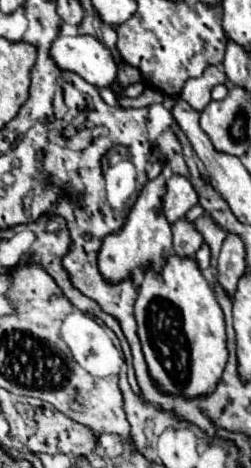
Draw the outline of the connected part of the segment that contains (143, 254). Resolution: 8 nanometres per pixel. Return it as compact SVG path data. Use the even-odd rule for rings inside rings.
M164 176L150 180L140 192L136 204L132 206L124 228L118 234L110 234L104 238L104 244L98 256L98 268L102 270L102 276L106 280L120 282L122 278L130 278L138 264L144 264L144 266L150 264L154 266L154 270L160 270L162 262L166 262L168 254L172 252L172 232L170 232L170 222L162 212L164 192L166 192Z

